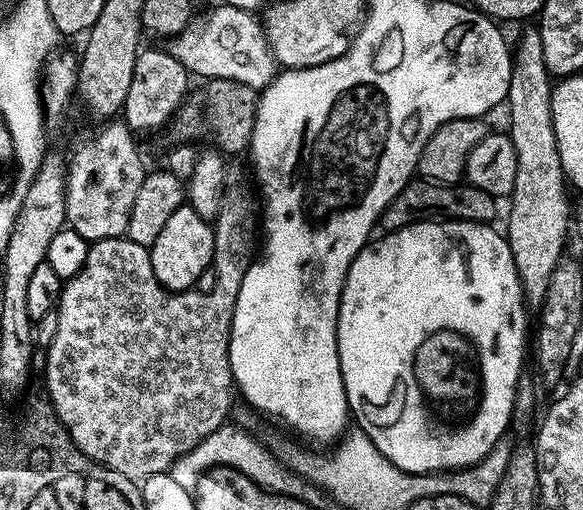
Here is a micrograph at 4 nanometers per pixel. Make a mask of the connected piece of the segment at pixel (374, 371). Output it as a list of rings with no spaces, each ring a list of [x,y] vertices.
[[[429,219],[425,223],[414,223],[408,227],[402,227],[396,231],[389,231],[380,234],[380,239],[368,242],[367,246],[361,249],[361,253],[357,253],[357,257],[349,265],[349,273],[345,277],[345,285],[341,293],[341,301],[339,302],[339,316],[337,317],[337,353],[341,361],[341,377],[345,385],[345,393],[347,394],[347,405],[350,414],[357,422],[358,430],[366,433],[373,441],[373,445],[377,445],[377,449],[389,461],[393,461],[393,465],[397,465],[397,469],[405,469],[405,473],[413,473],[414,475],[436,475],[439,471],[460,471],[463,467],[474,467],[479,463],[490,451],[496,450],[500,445],[499,438],[507,431],[507,426],[512,426],[513,416],[515,413],[515,394],[519,388],[519,380],[524,378],[523,371],[523,354],[529,351],[529,331],[527,335],[527,310],[528,304],[523,298],[523,286],[519,280],[517,273],[517,265],[513,261],[513,253],[509,249],[506,238],[502,234],[499,235],[494,231],[494,226],[485,223],[466,223],[460,219]]]

